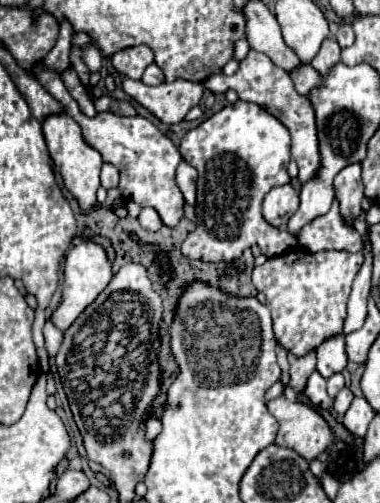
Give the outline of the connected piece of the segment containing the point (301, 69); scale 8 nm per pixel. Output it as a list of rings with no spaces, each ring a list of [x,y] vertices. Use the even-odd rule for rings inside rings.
[[[302,62],[300,66],[296,66],[294,70],[288,72],[292,82],[294,82],[294,88],[298,94],[302,96],[308,96],[308,92],[314,88],[314,86],[320,86],[322,84],[322,76],[308,64],[308,62]]]

